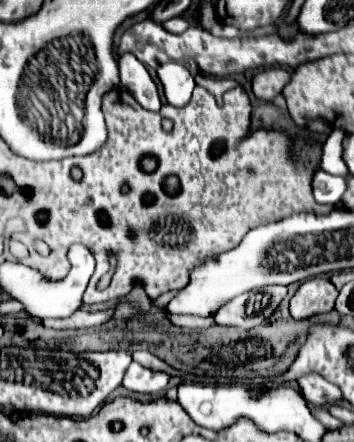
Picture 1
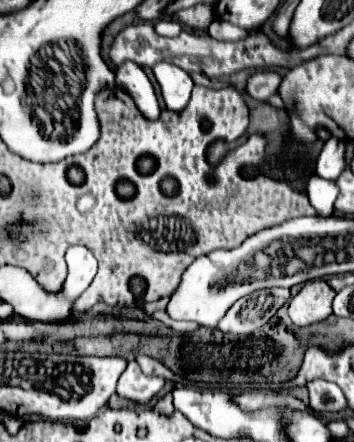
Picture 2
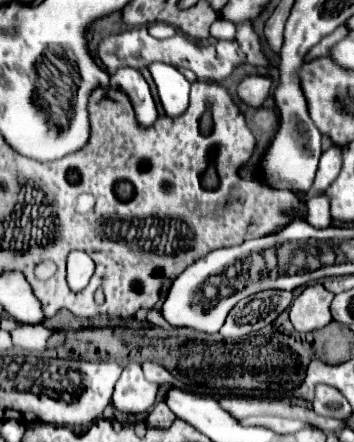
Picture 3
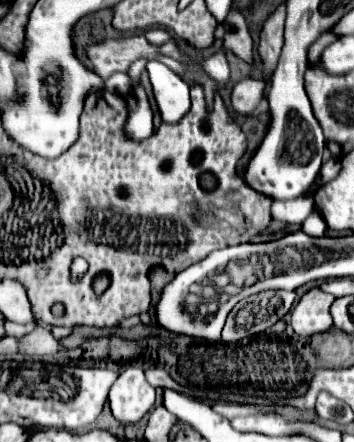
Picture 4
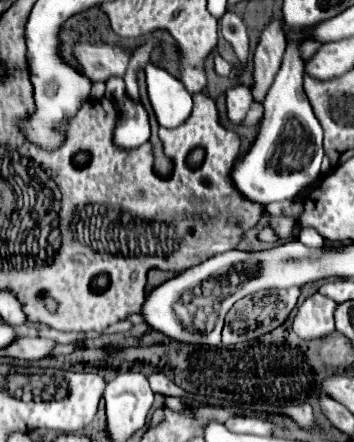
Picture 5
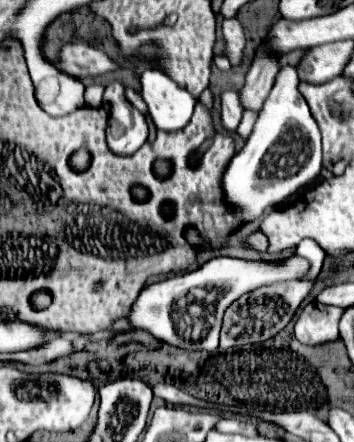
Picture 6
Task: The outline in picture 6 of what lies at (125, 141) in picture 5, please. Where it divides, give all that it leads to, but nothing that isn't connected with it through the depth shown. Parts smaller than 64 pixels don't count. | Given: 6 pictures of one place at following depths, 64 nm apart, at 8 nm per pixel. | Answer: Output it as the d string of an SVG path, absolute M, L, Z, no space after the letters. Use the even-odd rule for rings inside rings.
M112 82L104 92L104 106L108 108L106 144L118 156L134 154L148 138L148 124L124 96L124 86Z

